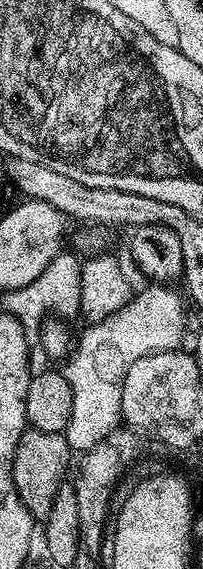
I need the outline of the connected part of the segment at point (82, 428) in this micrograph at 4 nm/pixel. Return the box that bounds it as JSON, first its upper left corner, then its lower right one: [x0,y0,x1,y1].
[61,283,187,453]

